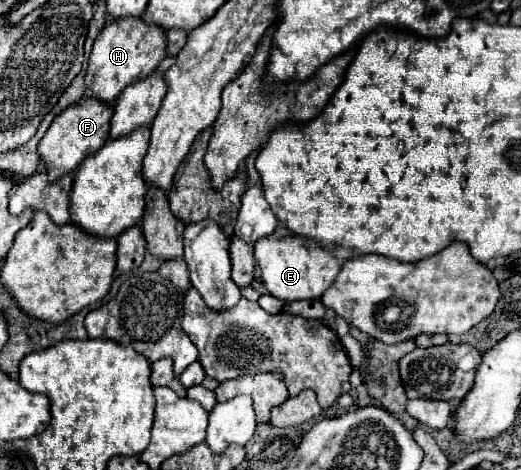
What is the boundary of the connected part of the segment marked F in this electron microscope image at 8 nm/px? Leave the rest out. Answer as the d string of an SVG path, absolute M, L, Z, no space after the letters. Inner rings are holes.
M82 98L82 102L76 102L62 110L58 114L50 128L46 130L44 138L38 144L42 164L48 168L48 180L58 180L60 176L72 172L76 166L82 164L82 160L90 154L94 154L98 148L104 146L108 140L108 122L112 118L112 106L100 106L96 98Z

